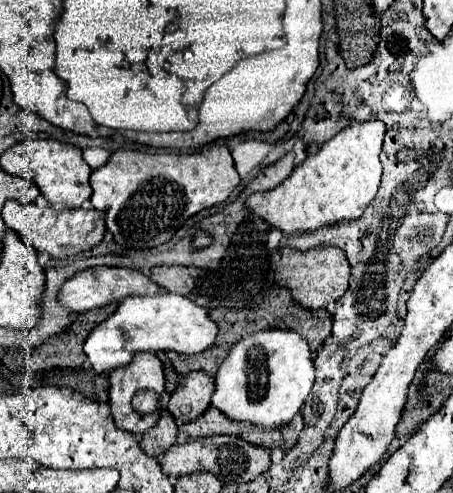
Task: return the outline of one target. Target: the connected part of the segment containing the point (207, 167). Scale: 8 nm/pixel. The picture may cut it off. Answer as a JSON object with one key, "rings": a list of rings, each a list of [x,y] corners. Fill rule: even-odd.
{"rings":[[[223,144],[199,152],[145,154],[117,150],[103,168],[91,174],[91,204],[95,210],[105,212],[105,226],[119,246],[149,250],[169,242],[197,212],[223,204],[239,182],[231,152]]]}

